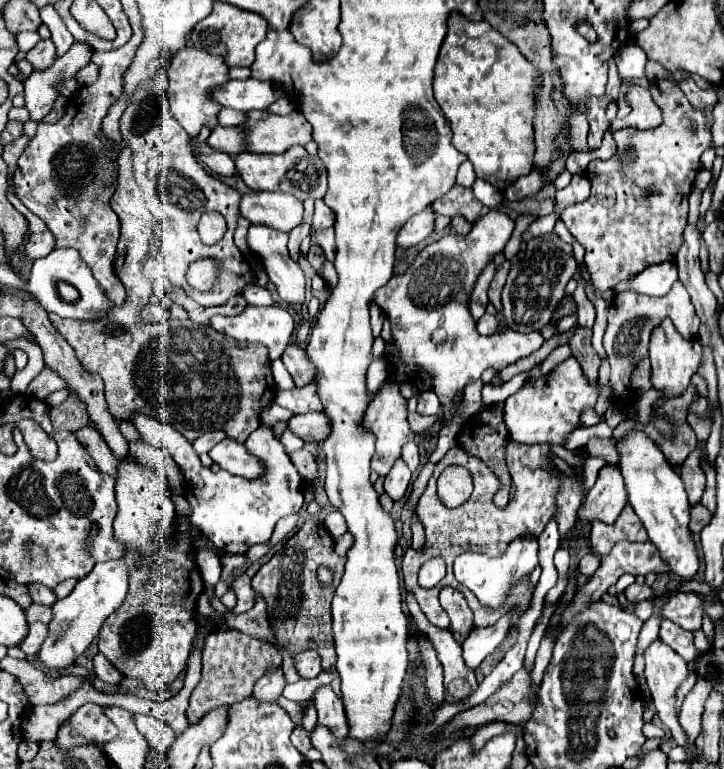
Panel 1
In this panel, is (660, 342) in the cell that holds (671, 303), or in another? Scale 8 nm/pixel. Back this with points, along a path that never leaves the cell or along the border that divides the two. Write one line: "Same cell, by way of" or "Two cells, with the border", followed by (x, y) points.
Two cells, with the border (651, 334), (655, 328), (661, 326), (666, 319), (669, 319), (676, 330), (678, 330), (678, 333), (690, 341)

